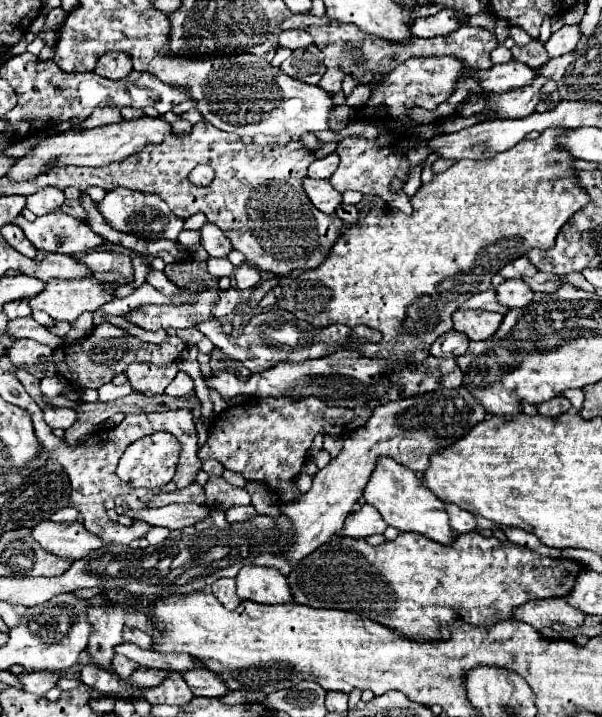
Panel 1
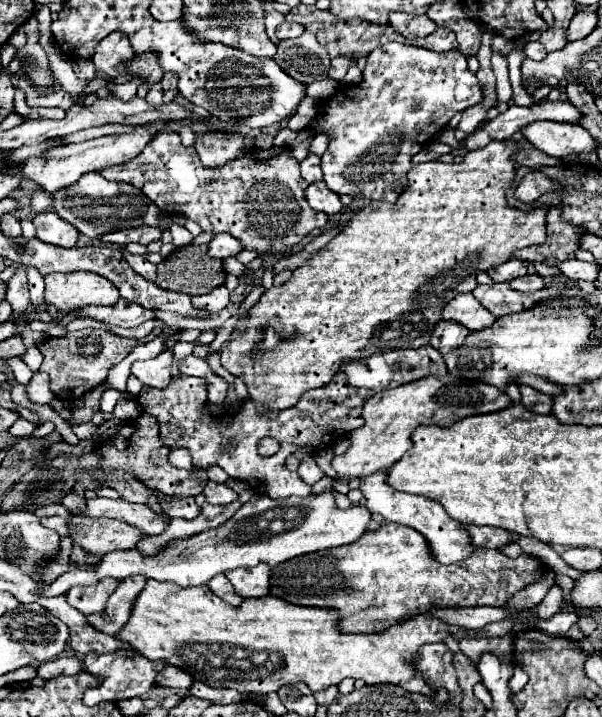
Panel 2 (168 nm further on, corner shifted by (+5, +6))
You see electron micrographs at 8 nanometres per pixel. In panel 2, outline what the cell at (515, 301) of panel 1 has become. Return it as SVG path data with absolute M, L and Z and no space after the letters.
M527 274L525 278L515 278L513 282L509 282L509 286L519 292L535 292L535 290L545 288L545 282L539 274Z

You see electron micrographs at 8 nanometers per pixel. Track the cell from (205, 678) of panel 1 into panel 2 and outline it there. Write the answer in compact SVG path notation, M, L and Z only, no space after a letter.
M165 666L161 674L155 678L155 686L165 686L165 688L191 688L193 678L185 674L185 670L177 670L175 666Z

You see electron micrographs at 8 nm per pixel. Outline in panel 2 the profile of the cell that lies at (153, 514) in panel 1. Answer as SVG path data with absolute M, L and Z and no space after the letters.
M93 498L85 500L85 512L83 516L91 518L119 518L125 520L131 526L141 528L145 534L161 534L165 526L169 524L169 518L165 514L155 514L149 506L145 504L131 504L125 502L123 498L111 500L111 498Z

